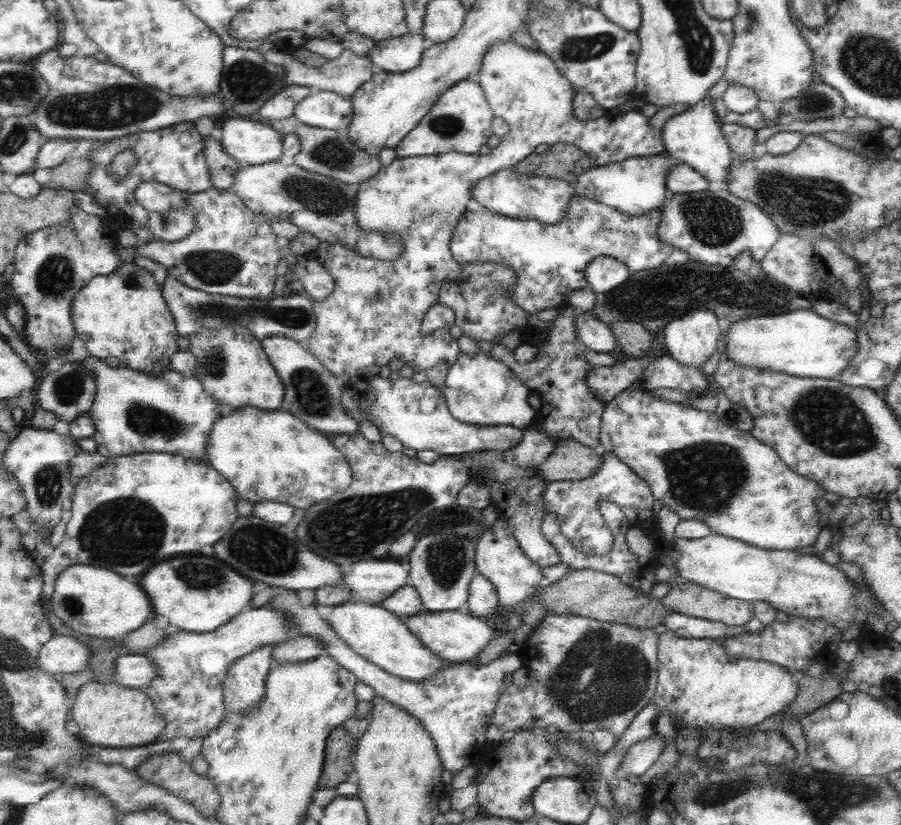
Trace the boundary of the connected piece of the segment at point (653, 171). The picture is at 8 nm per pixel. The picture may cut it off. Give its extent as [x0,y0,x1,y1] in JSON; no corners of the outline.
[571,154,671,216]

